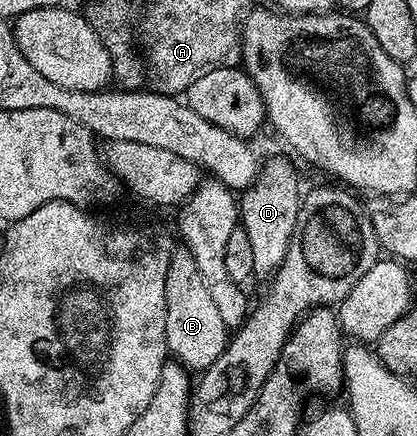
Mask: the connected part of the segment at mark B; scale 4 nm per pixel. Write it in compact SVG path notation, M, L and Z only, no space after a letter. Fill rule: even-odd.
M182 245L172 250L169 273L165 273L165 309L165 337L170 358L192 373L206 371L226 349L229 329L225 321L221 321L221 312L217 310L213 296L201 278L197 261L193 261L193 253Z

